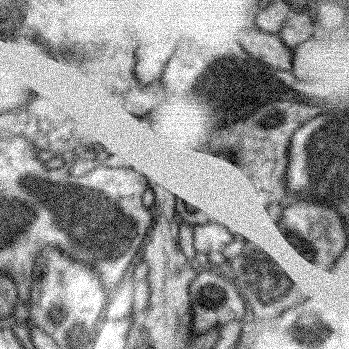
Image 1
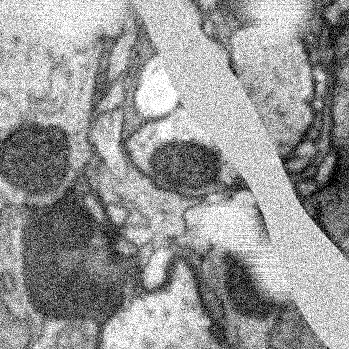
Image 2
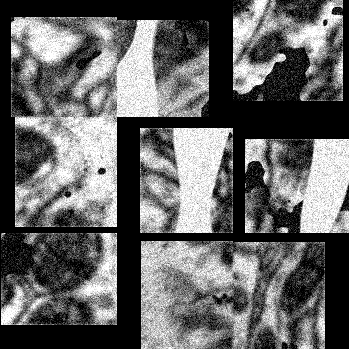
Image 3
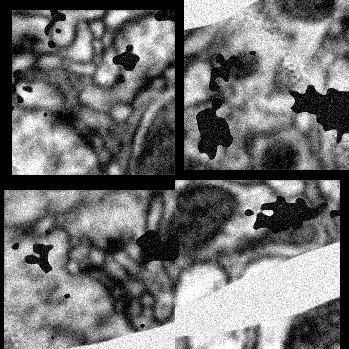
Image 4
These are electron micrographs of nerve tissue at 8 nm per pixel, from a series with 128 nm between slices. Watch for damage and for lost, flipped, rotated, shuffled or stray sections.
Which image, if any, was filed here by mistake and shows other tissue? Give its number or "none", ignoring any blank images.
2

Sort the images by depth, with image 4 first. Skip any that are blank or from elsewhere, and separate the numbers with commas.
4, 1, 3

